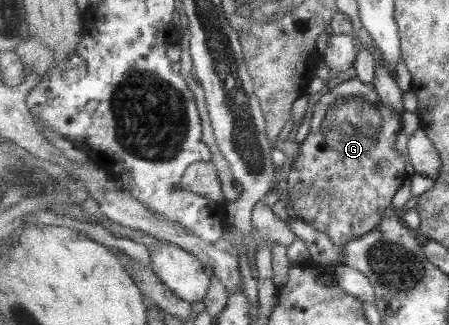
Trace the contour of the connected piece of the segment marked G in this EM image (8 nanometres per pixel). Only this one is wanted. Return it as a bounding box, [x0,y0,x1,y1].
[289,77,408,244]

